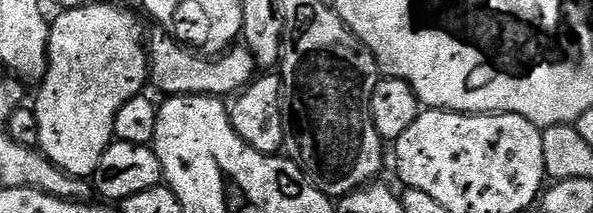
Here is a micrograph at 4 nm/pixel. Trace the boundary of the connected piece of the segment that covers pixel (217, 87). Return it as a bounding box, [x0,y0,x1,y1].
[147,33,254,96]

